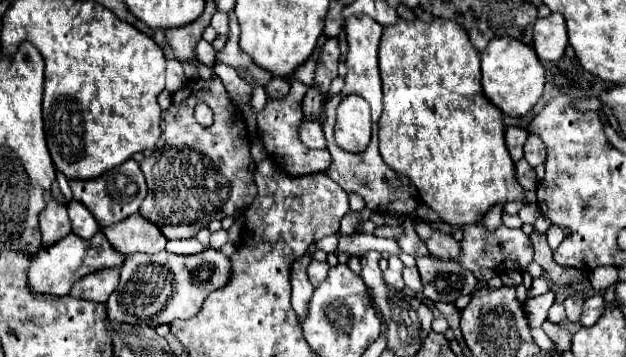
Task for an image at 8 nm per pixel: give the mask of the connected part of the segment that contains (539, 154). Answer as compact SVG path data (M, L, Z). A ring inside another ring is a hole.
M529 134L527 136L527 142L523 146L523 152L525 152L525 160L535 168L539 164L545 162L545 144L539 136L535 134Z

